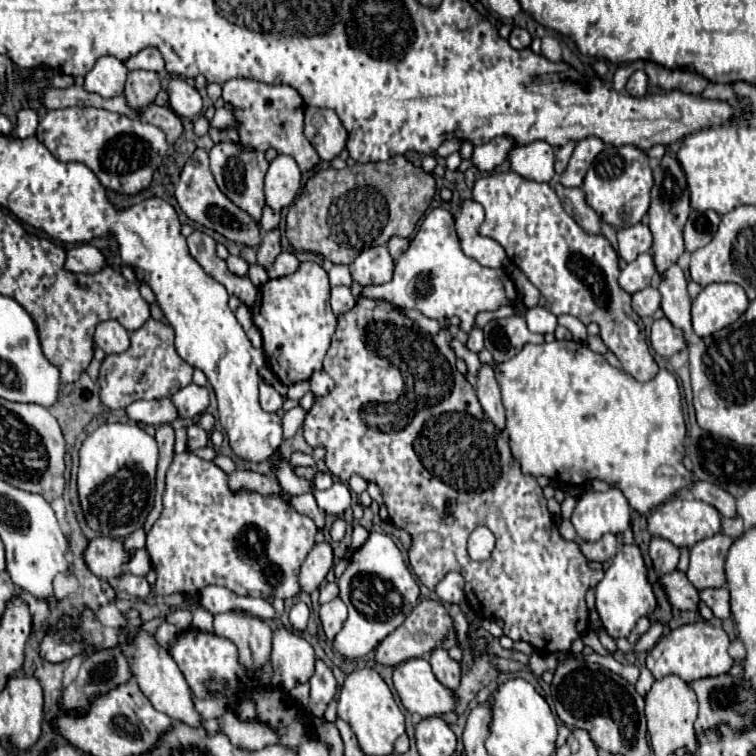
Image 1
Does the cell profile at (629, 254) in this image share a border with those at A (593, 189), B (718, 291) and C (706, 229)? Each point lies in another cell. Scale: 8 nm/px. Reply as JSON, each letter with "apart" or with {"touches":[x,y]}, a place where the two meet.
{"A":{"touches":[632,225]},"B":"apart","C":"apart"}

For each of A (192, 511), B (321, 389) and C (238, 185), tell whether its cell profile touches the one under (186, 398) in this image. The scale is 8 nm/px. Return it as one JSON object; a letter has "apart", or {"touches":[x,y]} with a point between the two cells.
{"A":"apart","B":"apart","C":"apart"}

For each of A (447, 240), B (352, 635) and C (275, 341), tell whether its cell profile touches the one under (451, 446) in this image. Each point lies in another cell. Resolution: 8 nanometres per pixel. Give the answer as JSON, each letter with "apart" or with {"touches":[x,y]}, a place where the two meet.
{"A":{"touches":[377,299]},"B":{"touches":[412,572]},"C":{"touches":[330,342]}}

